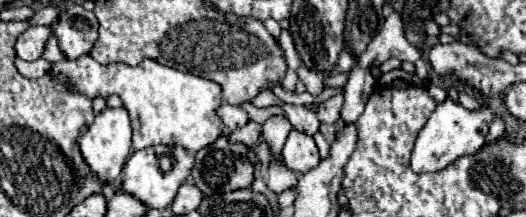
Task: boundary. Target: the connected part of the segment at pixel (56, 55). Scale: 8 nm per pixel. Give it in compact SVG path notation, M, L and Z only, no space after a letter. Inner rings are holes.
M51 34L49 36L49 40L47 40L47 44L45 44L45 52L43 52L43 58L45 60L49 60L51 64L55 64L57 60L63 60L65 56L63 56L63 52L59 50L59 44L57 44L57 36L55 34Z

